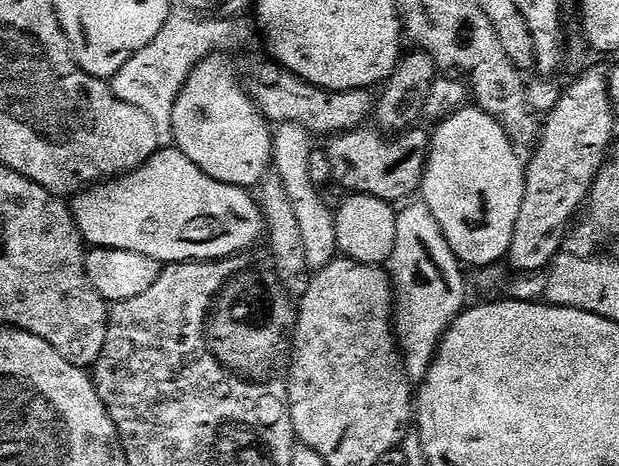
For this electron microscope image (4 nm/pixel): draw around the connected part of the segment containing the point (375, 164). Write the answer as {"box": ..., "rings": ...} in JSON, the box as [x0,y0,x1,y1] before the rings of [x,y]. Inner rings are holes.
{"box":[327,127,429,203],"rings":[[[361,127],[348,133],[338,133],[327,142],[328,169],[339,188],[352,195],[373,197],[389,203],[404,203],[412,192],[424,184],[424,169],[428,165],[429,134],[420,127],[407,133],[388,136],[375,128]]]}

